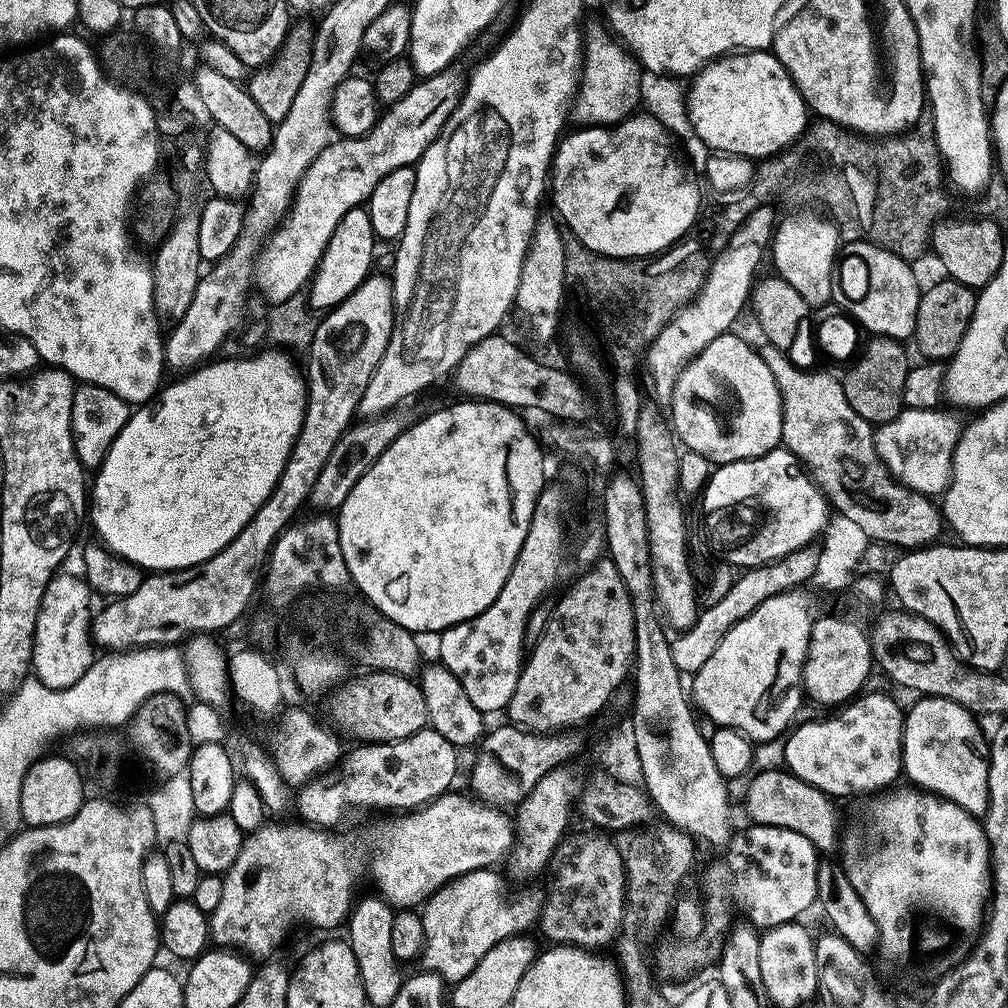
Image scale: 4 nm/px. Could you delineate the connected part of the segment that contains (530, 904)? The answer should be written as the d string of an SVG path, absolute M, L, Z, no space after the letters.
M486 868L468 872L428 897L422 908L426 930L422 964L427 971L437 972L446 982L466 978L494 946L526 933L527 928L535 926L536 919L541 919L545 897L532 888L511 892L498 873Z

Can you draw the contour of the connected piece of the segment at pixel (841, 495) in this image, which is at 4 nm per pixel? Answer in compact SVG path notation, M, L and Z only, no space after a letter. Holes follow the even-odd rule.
M765 343L759 349L761 358L770 366L770 374L774 374L774 382L778 382L780 397L784 402L784 438L783 447L792 452L810 471L812 478L820 485L821 491L829 498L829 503L841 516L850 518L868 535L869 541L880 544L893 544L899 550L915 550L932 546L941 539L940 527L943 529L946 520L941 509L936 508L929 497L897 482L887 465L876 453L876 437L873 425L868 424L850 406L844 393L844 385L828 372L807 372L799 368L789 353L778 350L773 344ZM868 468L868 496L860 496L864 488L864 471Z

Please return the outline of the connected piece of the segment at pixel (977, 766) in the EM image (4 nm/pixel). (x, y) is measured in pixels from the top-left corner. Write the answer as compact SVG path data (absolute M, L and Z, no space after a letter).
M925 696L917 699L917 704L907 709L904 718L904 766L905 777L913 780L917 789L939 796L943 800L957 804L971 816L987 817L988 814L988 762L990 744L984 740L984 732L979 728L977 717L958 702L946 698Z

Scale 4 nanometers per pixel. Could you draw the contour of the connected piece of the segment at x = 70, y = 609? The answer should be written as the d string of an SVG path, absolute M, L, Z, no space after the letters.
M66 572L54 576L47 584L39 610L38 626L35 627L32 666L35 677L51 689L68 689L82 678L96 659L91 639L90 604L93 598L91 588L81 577L76 578Z

